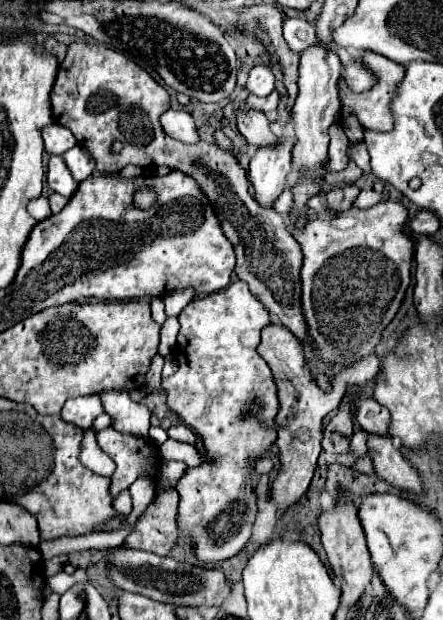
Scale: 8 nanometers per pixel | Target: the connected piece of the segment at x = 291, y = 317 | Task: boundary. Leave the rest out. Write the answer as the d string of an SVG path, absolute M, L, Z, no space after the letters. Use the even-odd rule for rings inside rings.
M77 41L67 47L67 55L59 65L59 79L55 81L53 91L51 91L53 119L59 125L69 127L71 133L75 135L77 143L83 145L95 157L99 173L115 175L127 163L133 163L133 165L141 165L141 167L169 165L171 169L179 169L179 171L195 177L195 181L199 181L201 189L207 191L211 205L219 213L219 219L223 221L223 231L227 233L229 241L235 243L239 279L249 283L251 293L263 303L263 307L273 315L273 319L283 323L295 337L299 337L311 345L311 341L307 341L307 329L303 329L303 315L299 313L299 295L301 295L299 265L303 261L303 255L301 255L299 243L293 239L293 235L287 229L287 221L273 209L261 207L249 195L249 191L247 191L249 181L247 181L245 169L239 165L239 161L231 153L219 149L213 143L199 141L199 143L187 145L187 143L167 137L159 125L159 115L165 113L167 109L169 109L169 93L147 71L143 71L137 63L133 63L125 55L121 55L105 45L97 45L97 43L85 45L85 41ZM115 139L119 139L123 143L123 151L119 155L111 155L111 151L109 151L109 147Z

